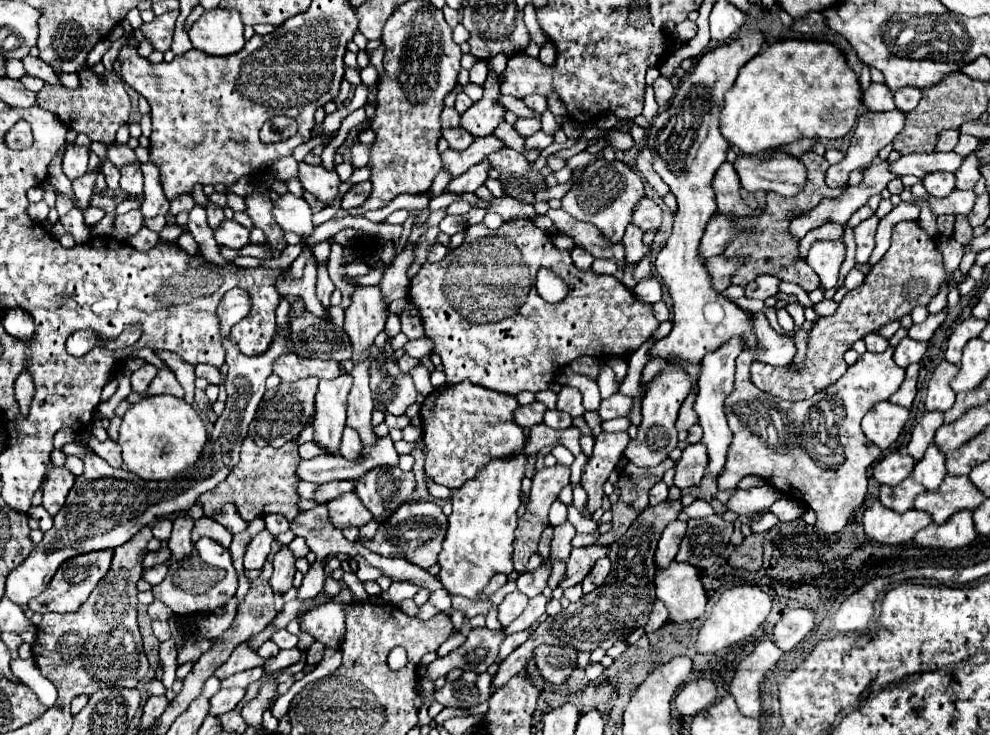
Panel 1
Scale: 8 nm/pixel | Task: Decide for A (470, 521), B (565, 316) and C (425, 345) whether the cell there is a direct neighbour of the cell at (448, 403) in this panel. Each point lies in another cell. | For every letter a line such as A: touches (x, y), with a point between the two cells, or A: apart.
A: touches (485, 467)
B: touches (482, 387)
C: apart

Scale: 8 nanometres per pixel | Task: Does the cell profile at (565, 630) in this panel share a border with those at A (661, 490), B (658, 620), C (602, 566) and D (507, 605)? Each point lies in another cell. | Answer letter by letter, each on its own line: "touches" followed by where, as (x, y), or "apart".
A: touches (658, 504)
B: touches (649, 614)
C: touches (606, 576)
D: apart

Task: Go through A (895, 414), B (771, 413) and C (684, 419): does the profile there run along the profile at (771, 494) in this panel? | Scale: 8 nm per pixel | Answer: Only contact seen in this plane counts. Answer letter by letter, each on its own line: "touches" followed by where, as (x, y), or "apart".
A: apart
B: touches (775, 488)
C: apart

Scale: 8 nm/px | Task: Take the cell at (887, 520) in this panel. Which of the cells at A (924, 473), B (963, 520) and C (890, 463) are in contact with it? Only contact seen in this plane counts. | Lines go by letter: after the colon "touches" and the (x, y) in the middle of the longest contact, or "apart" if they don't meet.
A: apart
B: touches (921, 529)
C: apart

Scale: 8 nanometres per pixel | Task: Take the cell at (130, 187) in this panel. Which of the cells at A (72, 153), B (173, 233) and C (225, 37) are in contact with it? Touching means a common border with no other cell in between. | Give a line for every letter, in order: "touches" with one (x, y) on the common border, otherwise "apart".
A: apart
B: apart
C: apart

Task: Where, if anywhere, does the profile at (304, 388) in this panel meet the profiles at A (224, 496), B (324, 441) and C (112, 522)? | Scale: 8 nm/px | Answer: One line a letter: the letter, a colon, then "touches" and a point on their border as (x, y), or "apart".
A: touches (269, 445)
B: touches (315, 394)
C: touches (256, 412)

